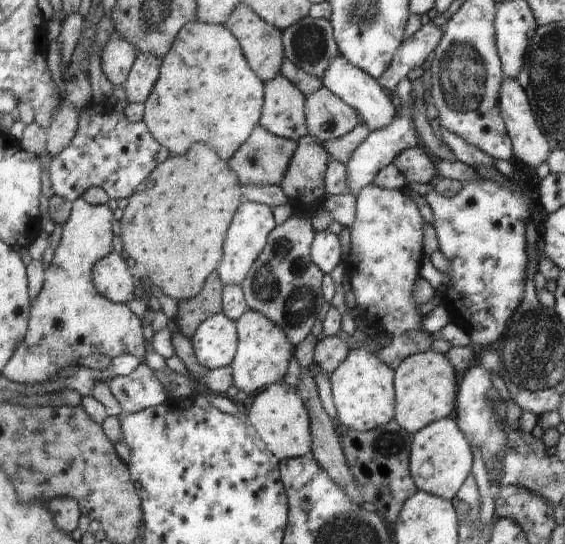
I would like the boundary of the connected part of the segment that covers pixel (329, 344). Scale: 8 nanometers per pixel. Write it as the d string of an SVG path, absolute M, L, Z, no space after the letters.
M339 335L318 340L314 350L313 366L320 367L326 375L334 373L336 367L346 359L350 345Z

